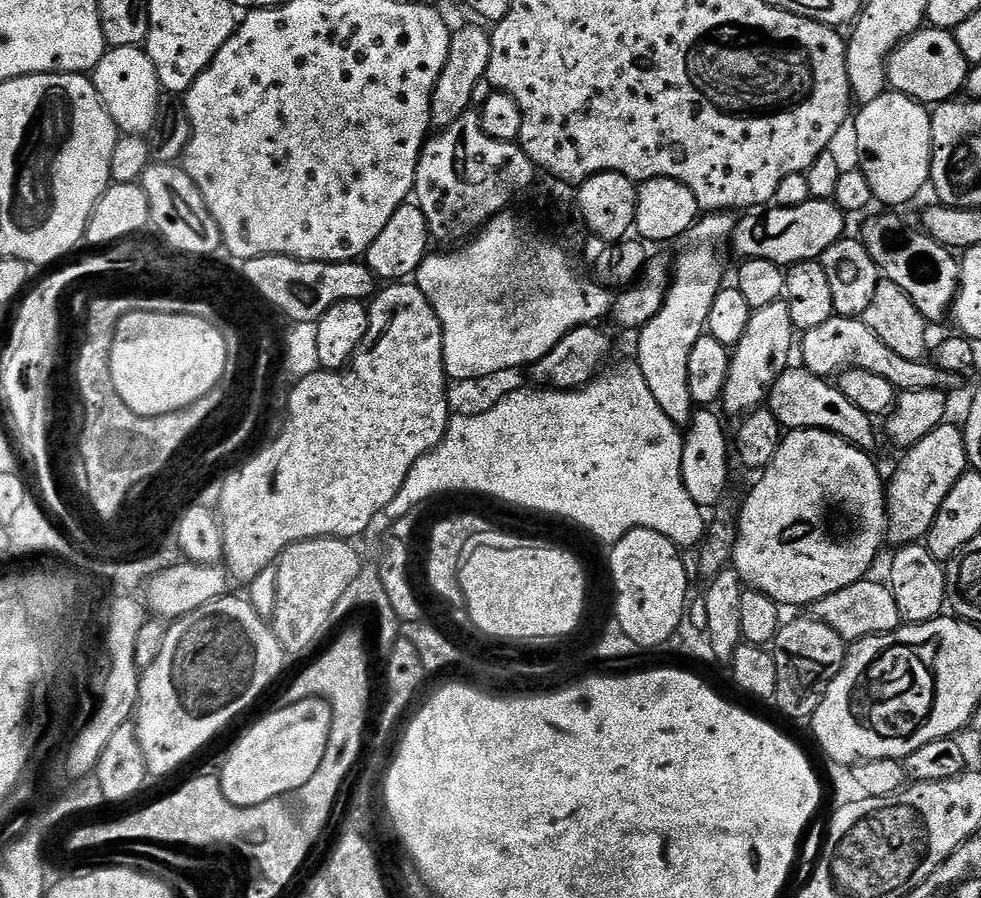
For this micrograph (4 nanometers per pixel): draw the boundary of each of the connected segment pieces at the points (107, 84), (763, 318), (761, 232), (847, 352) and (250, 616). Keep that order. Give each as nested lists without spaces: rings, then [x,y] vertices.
[[[109,47],[94,69],[94,83],[104,109],[121,133],[144,134],[151,129],[160,105],[162,89],[158,70],[154,70],[154,62],[150,62],[143,47]]]
[[[783,299],[753,311],[750,326],[746,326],[746,334],[742,334],[735,348],[731,349],[730,374],[726,378],[722,397],[722,405],[724,404],[730,415],[739,417],[741,414],[747,414],[767,401],[774,382],[790,367],[791,360],[788,359],[794,356],[792,335],[792,318]]]
[[[807,200],[802,206],[764,206],[739,217],[730,247],[744,260],[769,260],[791,266],[803,260],[819,260],[820,255],[844,235],[846,214],[832,200]]]
[[[833,314],[822,326],[814,326],[810,331],[803,333],[804,345],[799,345],[798,356],[801,356],[803,367],[815,376],[825,378],[835,377],[847,368],[870,370],[870,374],[878,374],[878,378],[886,378],[900,392],[910,390],[953,390],[960,384],[961,377],[955,372],[946,372],[935,363],[928,364],[924,360],[902,358],[864,324],[863,319]]]
[[[229,594],[223,596],[206,606],[198,606],[198,610],[186,614],[180,620],[171,621],[164,633],[164,641],[162,642],[162,648],[158,650],[158,656],[140,674],[140,689],[138,690],[138,702],[136,703],[134,721],[138,742],[141,744],[142,754],[145,755],[147,775],[152,778],[154,776],[168,776],[179,764],[186,763],[199,748],[206,747],[235,716],[242,715],[279,678],[280,671],[284,668],[284,660],[286,661],[286,653],[283,646],[278,642],[278,638],[272,632],[271,623],[263,620],[254,610],[252,603],[243,595],[235,596],[235,594]]]

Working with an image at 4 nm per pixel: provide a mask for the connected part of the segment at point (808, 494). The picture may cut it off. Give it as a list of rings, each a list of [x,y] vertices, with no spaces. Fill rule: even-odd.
[[[797,428],[789,431],[783,437],[778,446],[778,454],[768,464],[767,468],[759,473],[760,481],[753,486],[745,498],[744,504],[738,508],[738,527],[736,530],[736,545],[730,564],[740,575],[741,584],[747,586],[751,591],[761,592],[781,606],[787,604],[804,604],[810,606],[826,594],[834,594],[834,590],[846,590],[846,586],[854,586],[854,582],[865,579],[872,568],[872,563],[876,560],[876,555],[880,552],[880,547],[885,547],[888,535],[888,497],[886,495],[885,477],[880,477],[880,472],[876,469],[876,464],[871,460],[869,453],[863,448],[854,446],[846,442],[838,434],[827,432],[821,428]]]

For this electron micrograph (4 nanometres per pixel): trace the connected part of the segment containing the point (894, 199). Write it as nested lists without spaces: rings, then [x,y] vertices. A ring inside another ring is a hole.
[[[885,90],[874,102],[863,105],[855,113],[856,152],[860,155],[859,171],[870,182],[872,195],[892,210],[900,210],[923,188],[929,187],[932,178],[932,112],[918,100],[911,100],[906,94]]]

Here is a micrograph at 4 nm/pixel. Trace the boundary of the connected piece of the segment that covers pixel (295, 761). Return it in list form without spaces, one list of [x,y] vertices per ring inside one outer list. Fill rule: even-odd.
[[[317,696],[284,704],[277,712],[262,717],[229,750],[224,769],[218,772],[222,794],[234,806],[249,808],[306,786],[322,763],[322,754],[326,754],[331,725],[330,706]]]

